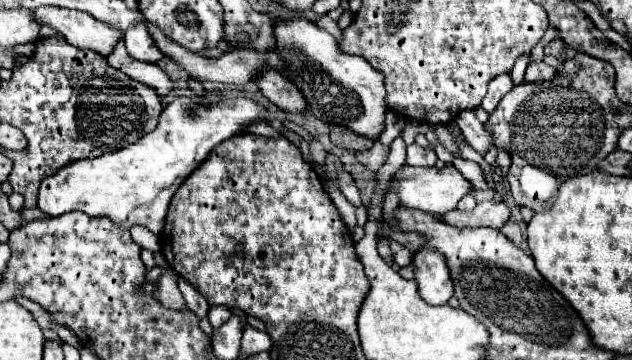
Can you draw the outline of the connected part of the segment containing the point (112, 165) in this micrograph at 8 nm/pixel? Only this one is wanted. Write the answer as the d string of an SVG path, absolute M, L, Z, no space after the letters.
M180 95L162 111L158 127L140 141L96 159L74 161L54 177L46 177L40 185L38 207L50 217L70 211L84 211L90 217L104 215L126 229L140 223L158 235L164 229L170 199L182 181L206 161L214 147L232 135L244 133L248 125L262 121L266 113L264 105L246 97L202 105L198 101L184 101L184 95Z

